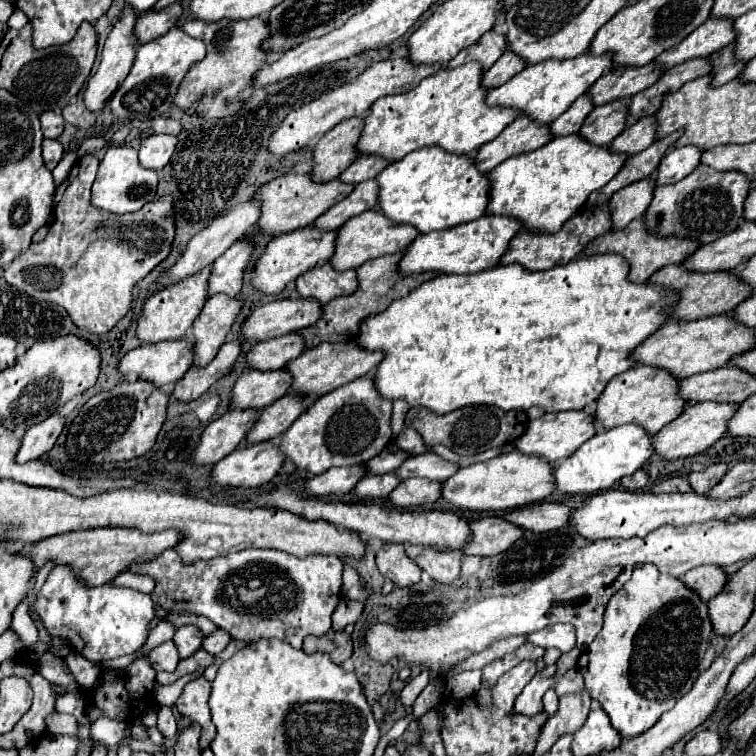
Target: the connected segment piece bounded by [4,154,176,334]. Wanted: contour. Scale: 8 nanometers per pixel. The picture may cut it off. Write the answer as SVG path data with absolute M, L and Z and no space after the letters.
M86 154L72 166L68 178L56 188L54 224L50 226L48 236L38 244L30 244L30 248L8 266L4 278L8 284L24 290L32 298L54 302L66 308L72 322L80 330L88 330L92 334L106 334L116 326L118 320L126 316L126 312L130 312L134 286L170 254L176 234L176 220L172 218L174 206L168 194L160 196L154 202L148 202L144 210L138 210L136 214L128 216L116 216L112 212L92 206L90 194L98 164L100 160L94 154Z

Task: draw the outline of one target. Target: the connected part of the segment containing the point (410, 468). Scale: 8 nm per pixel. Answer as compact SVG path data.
M426 452L426 454L418 454L412 456L404 462L404 466L396 472L400 478L412 478L412 476L420 476L420 478L430 478L430 480L448 480L452 474L456 474L460 470L458 464L448 462L444 458L440 458L434 452Z

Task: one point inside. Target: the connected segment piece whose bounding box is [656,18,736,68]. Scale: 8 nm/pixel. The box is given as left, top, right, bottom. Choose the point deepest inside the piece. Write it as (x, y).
(715, 33)

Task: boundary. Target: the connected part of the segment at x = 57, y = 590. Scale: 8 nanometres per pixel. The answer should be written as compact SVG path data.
M58 564L40 588L34 612L52 638L62 636L76 654L98 664L124 654L134 654L146 642L148 624L154 618L154 602L150 594L124 586L88 586L70 566Z

